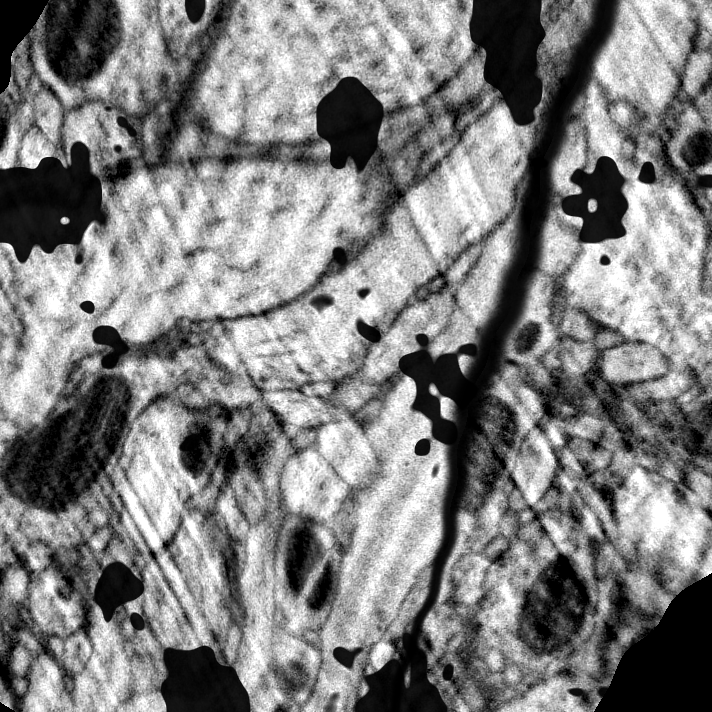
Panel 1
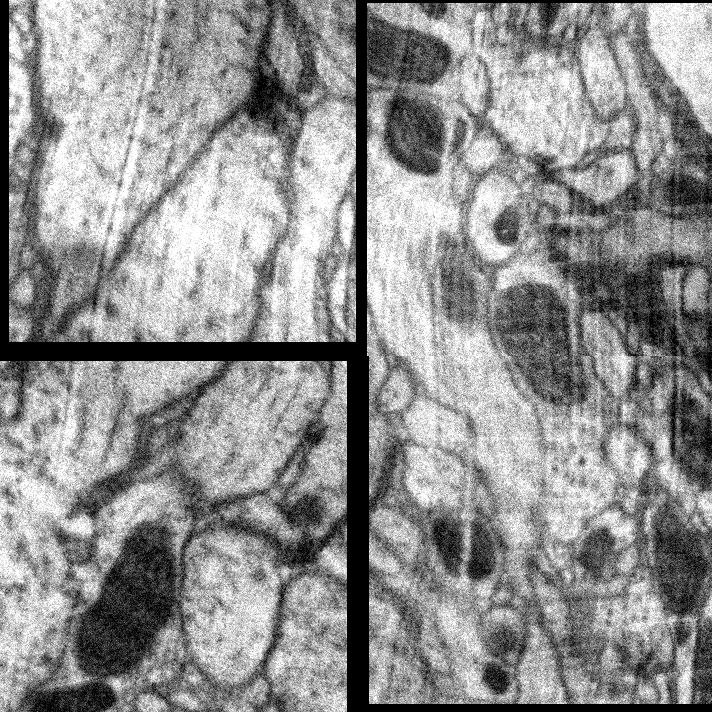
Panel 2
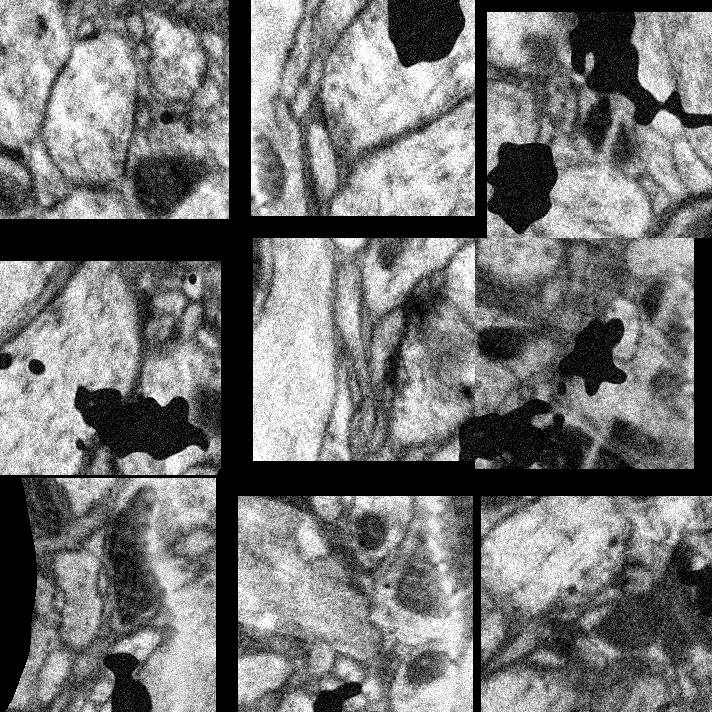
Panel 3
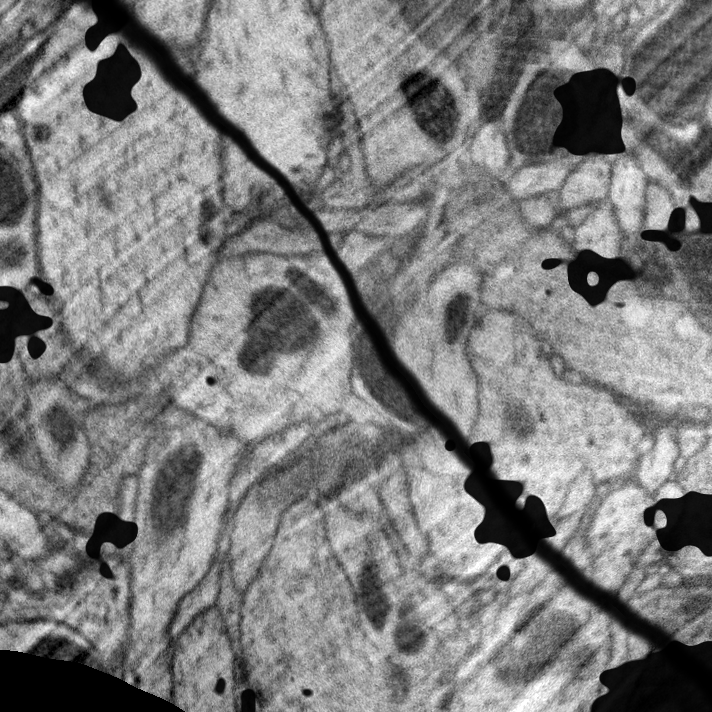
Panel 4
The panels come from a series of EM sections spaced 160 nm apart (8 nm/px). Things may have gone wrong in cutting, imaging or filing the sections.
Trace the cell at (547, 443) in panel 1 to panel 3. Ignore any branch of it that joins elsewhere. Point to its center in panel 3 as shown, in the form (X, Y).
(378, 510)

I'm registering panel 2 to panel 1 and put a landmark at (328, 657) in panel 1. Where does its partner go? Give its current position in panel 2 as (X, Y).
(513, 609)

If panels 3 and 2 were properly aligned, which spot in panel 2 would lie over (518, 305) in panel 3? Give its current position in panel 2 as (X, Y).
(538, 71)

